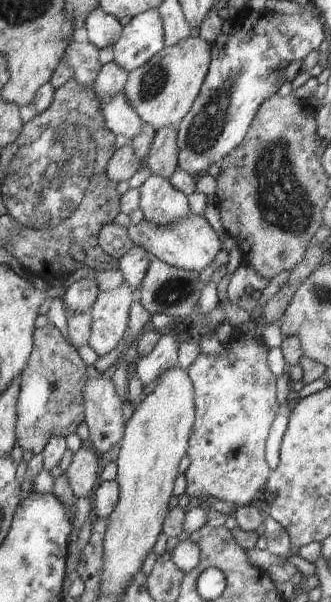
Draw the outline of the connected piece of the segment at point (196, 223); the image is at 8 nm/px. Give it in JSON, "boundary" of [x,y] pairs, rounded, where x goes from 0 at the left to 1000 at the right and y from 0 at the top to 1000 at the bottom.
{"boundary":[[[580,350],[562,360],[498,375],[465,374],[447,362],[435,362],[420,372],[396,370],[381,380],[402,404],[435,412],[456,427],[553,449],[610,450],[625,440],[640,440],[668,415],[659,389],[613,357]]]}

